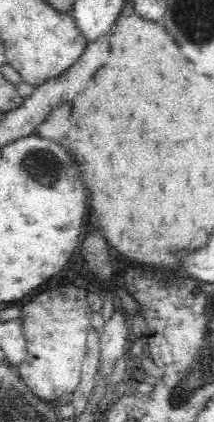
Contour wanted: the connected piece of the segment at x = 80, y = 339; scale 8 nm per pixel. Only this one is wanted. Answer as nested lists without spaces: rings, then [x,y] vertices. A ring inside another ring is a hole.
[[[63,285],[60,289],[41,290],[33,299],[24,305],[20,315],[26,339],[26,358],[16,368],[21,379],[31,388],[31,391],[41,399],[59,403],[59,398],[65,393],[73,393],[80,382],[80,371],[87,353],[86,335],[91,329],[91,309],[85,299],[86,290],[74,285]]]

